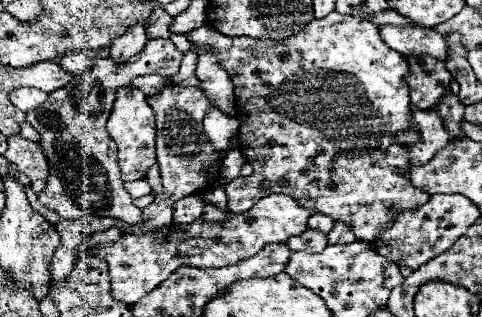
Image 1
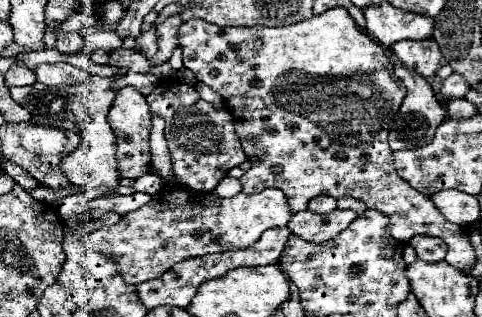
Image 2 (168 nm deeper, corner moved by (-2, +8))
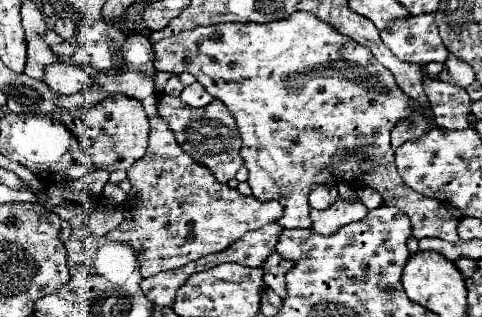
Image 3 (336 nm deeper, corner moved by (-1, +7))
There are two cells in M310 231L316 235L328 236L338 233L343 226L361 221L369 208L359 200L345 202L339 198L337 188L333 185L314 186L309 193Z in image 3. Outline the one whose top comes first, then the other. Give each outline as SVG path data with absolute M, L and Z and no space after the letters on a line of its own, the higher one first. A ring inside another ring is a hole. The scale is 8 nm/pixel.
M318 185L314 186L311 193L309 193L308 203L310 208L323 210L328 209L329 206L333 206L338 198L339 195L335 186Z
M338 198L337 202L334 202L333 206L329 206L328 209L310 208L310 231L324 236L338 233L343 226L361 221L368 211L370 211L369 208L359 200L345 202Z

